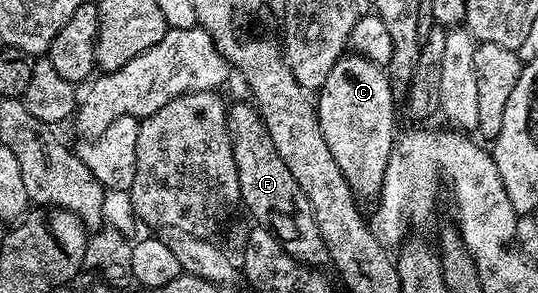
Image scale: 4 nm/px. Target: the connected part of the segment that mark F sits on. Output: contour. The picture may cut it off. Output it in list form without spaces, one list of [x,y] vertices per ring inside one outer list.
[[[231,103],[228,109],[228,132],[232,137],[232,151],[235,167],[238,168],[243,209],[248,209],[259,225],[271,230],[290,256],[294,256],[306,266],[327,267],[329,260],[326,244],[318,232],[310,200],[306,200],[306,192],[302,192],[298,180],[290,176],[290,168],[286,168],[282,156],[274,147],[259,111],[251,103]]]

